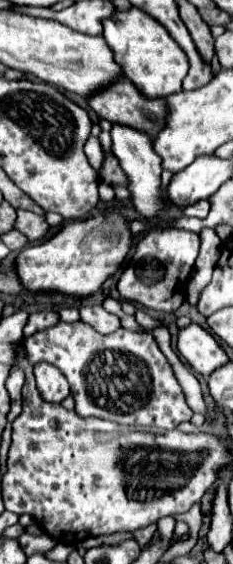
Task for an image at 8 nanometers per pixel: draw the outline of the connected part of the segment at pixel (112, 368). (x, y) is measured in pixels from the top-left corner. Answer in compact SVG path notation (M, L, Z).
M58 322L22 340L30 364L48 362L56 366L70 384L70 394L80 416L112 420L124 426L176 428L192 418L184 392L172 374L166 356L160 352L152 334L118 328L102 336L84 322Z

